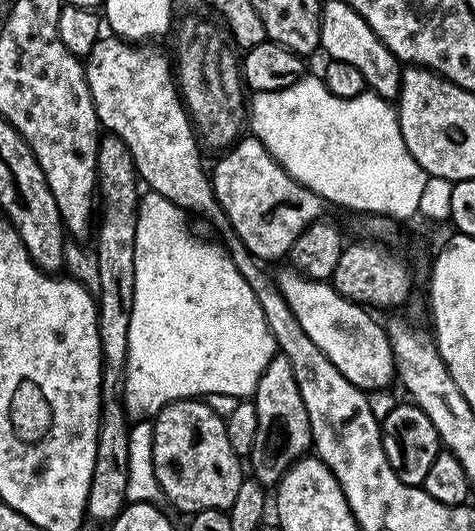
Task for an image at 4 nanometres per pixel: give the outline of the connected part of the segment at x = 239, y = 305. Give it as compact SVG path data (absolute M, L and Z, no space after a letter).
M146 191L144 195L140 197L137 206L137 229L135 230L135 294L133 295L133 309L131 310L131 330L127 334L127 366L125 367L125 394L123 397L123 403L125 405L125 413L129 415L130 421L136 422L130 427L129 430L129 441L127 442L127 494L125 495L126 501L129 504L156 504L160 505L163 500L163 493L159 482L155 478L155 466L153 465L153 425L148 419L141 420L146 416L146 418L152 418L157 415L157 411L160 408L165 407L166 404L172 404L175 400L187 400L190 398L213 398L209 396L237 396L233 398L249 398L252 397L253 393L257 390L257 383L262 374L267 370L267 366L272 362L273 357L278 355L279 349L275 338L271 334L271 330L267 326L267 318L263 318L263 306L259 306L259 301L255 298L255 293L249 286L247 282L243 280L243 275L239 274L239 270L235 268L235 263L232 262L229 257L228 251L223 250L220 243L212 244L209 240L200 240L195 233L189 229L189 224L187 221L186 213L180 208L176 208L170 200L163 198L158 192Z

